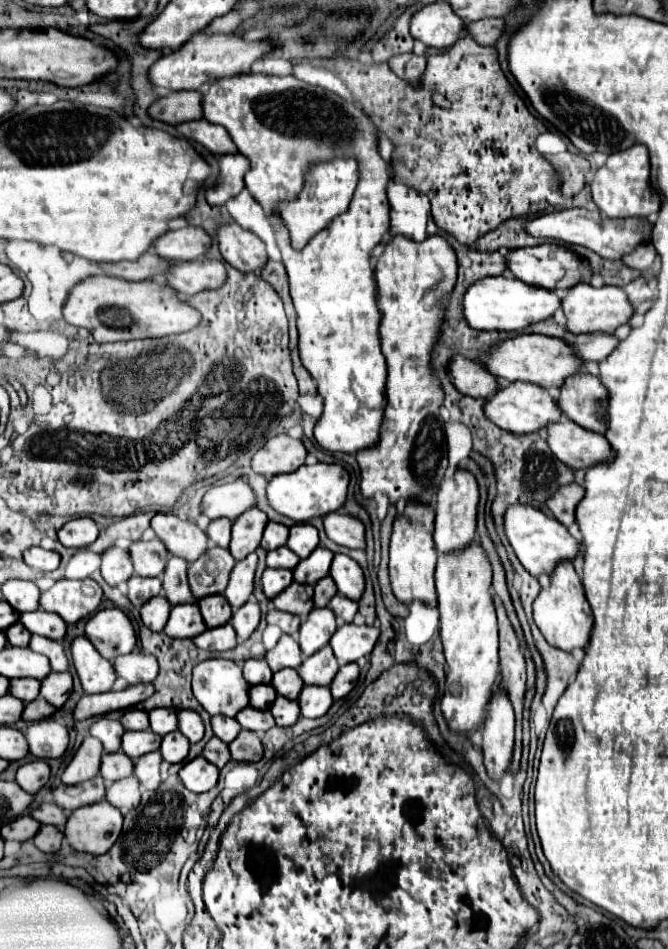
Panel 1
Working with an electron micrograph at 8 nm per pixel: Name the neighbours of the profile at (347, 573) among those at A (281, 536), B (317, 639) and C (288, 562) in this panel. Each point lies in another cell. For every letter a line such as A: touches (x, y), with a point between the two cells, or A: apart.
A: apart
B: apart
C: apart

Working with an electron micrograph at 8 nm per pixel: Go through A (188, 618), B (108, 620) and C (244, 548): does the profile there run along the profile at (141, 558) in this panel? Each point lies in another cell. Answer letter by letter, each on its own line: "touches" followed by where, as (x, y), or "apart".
A: apart
B: apart
C: apart

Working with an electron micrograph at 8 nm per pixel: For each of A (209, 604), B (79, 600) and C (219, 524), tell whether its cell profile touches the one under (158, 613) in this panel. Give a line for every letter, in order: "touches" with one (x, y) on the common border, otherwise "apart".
A: apart
B: apart
C: apart

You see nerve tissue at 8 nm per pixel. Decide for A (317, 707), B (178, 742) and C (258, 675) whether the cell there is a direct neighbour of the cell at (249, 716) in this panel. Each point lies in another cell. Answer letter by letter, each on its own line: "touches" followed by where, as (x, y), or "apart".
A: apart
B: apart
C: apart

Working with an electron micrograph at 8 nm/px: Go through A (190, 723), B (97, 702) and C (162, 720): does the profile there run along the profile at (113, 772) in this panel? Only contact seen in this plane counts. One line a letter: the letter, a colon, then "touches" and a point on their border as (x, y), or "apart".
A: apart
B: apart
C: apart

